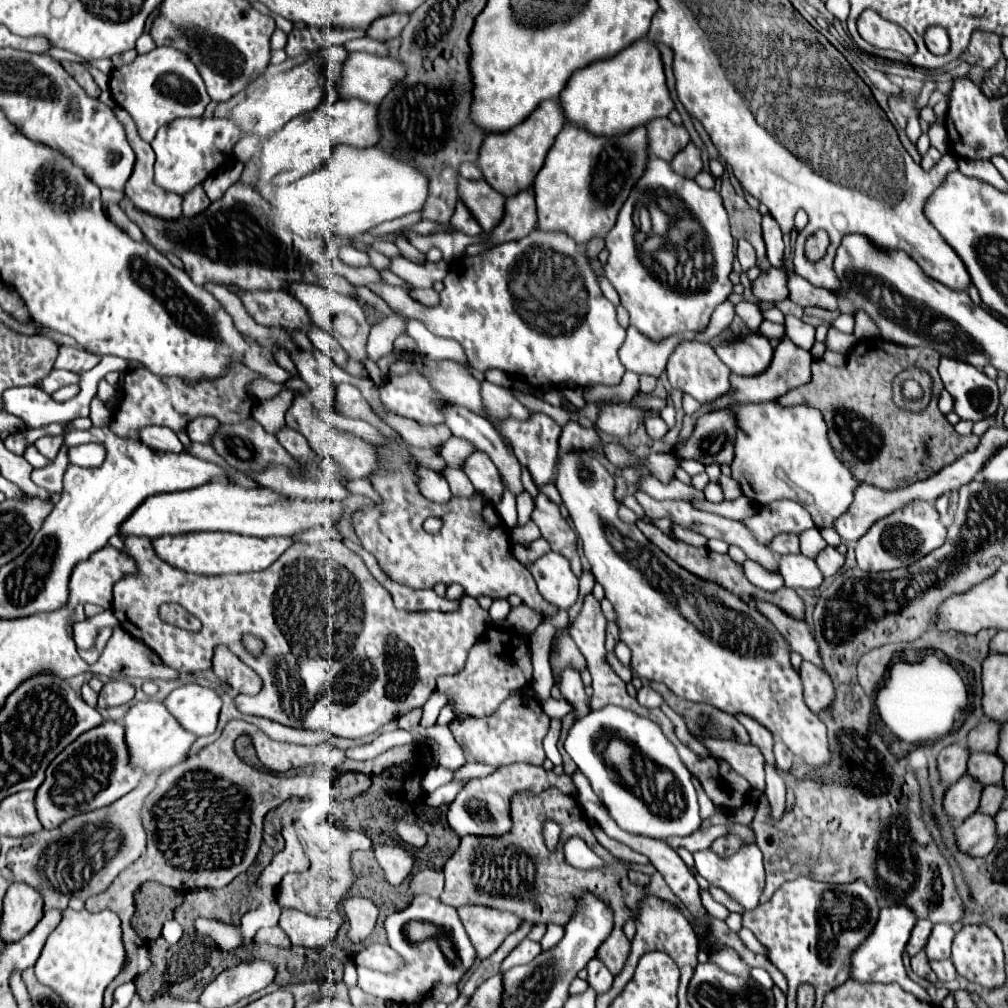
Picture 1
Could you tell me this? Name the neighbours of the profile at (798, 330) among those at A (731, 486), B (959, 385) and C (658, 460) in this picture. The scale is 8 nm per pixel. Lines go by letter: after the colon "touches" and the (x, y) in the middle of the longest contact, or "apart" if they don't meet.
A: apart
B: apart
C: apart

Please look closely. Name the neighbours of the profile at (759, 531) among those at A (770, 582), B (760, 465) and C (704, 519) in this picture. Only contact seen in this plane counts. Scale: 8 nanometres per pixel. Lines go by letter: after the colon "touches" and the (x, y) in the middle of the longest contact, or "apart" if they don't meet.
A: apart
B: touches (797, 502)
C: touches (754, 537)

